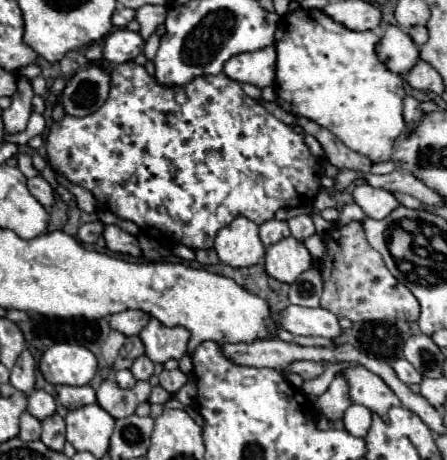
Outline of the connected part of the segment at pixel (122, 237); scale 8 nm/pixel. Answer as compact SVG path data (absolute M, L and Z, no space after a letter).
M105 225L103 227L103 237L105 237L107 247L115 253L127 253L127 255L133 255L133 257L141 255L137 239L117 225Z

